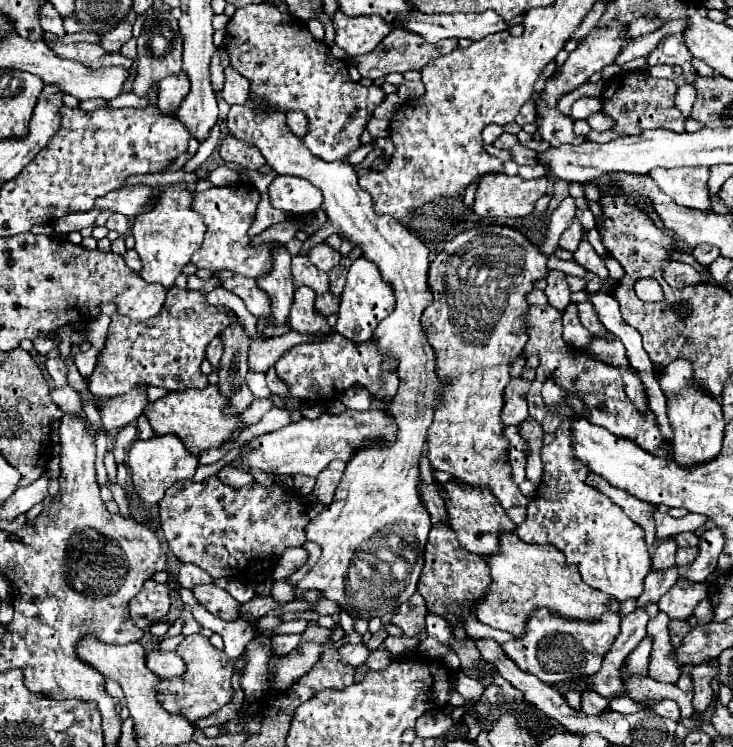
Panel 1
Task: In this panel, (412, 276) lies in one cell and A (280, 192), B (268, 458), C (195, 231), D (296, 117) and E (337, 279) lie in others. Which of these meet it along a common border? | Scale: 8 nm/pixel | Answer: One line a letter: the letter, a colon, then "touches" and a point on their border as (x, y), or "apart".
A: touches (308, 182)
B: touches (384, 441)
C: apart
D: touches (289, 128)
E: touches (359, 249)

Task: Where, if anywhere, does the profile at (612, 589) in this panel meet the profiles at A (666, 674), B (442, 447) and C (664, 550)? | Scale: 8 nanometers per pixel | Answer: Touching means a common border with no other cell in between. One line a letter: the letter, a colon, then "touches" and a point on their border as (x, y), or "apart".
A: apart
B: touches (525, 514)
C: touches (650, 558)

